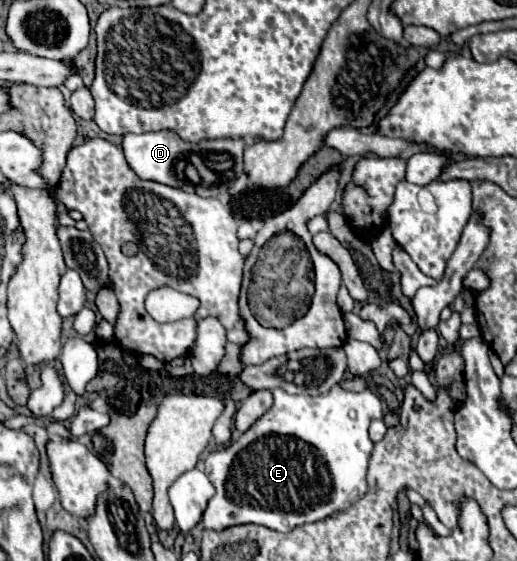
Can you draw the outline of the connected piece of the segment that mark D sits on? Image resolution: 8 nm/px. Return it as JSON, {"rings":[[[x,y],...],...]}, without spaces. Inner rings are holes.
{"rings":[[[172,130],[126,134],[122,140],[124,156],[140,178],[156,180],[200,196],[220,196],[230,190],[236,178],[244,172],[244,146],[244,138],[220,138],[192,144],[184,142],[178,134],[172,134]]]}

